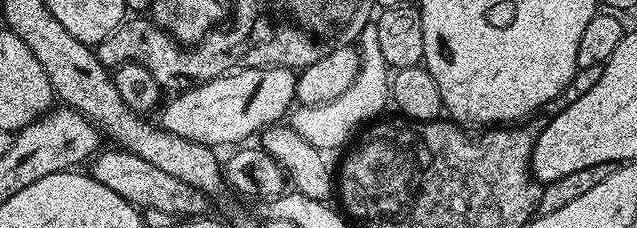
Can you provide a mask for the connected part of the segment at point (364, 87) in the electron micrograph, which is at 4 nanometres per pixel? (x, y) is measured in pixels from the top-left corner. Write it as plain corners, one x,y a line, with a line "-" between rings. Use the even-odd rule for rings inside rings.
374,25
367,26
359,34
357,50
359,53
357,81
353,81
353,85
349,85
349,89
345,89
345,93
341,93
341,97
337,97
337,101
322,103
320,107
299,107
290,116
289,125
291,128
301,137
305,137
305,141
309,141
309,145
313,145
321,152
330,153
334,147
344,146
343,148
346,148
348,146
347,138
366,119
381,114
386,107
389,107
391,93
389,68
385,56
381,54
381,41
377,41
377,29

